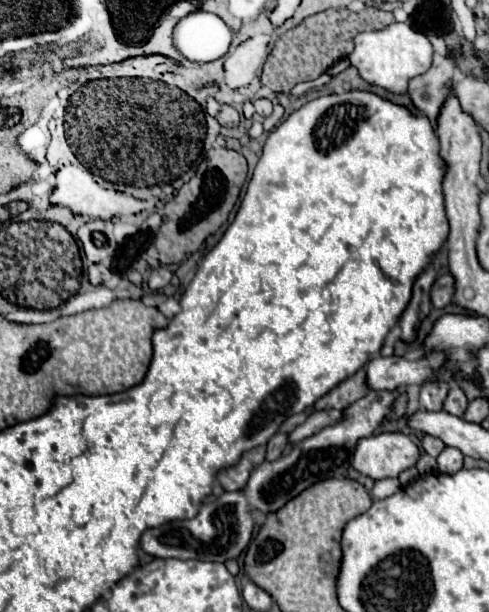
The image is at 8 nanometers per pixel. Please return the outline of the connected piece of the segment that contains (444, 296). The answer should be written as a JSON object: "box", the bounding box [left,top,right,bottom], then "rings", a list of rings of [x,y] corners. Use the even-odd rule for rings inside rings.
{"box":[432,274,454,308],"rings":[[[442,274],[436,278],[434,286],[432,286],[432,304],[436,308],[444,308],[452,302],[454,298],[454,278],[450,274]]]}

